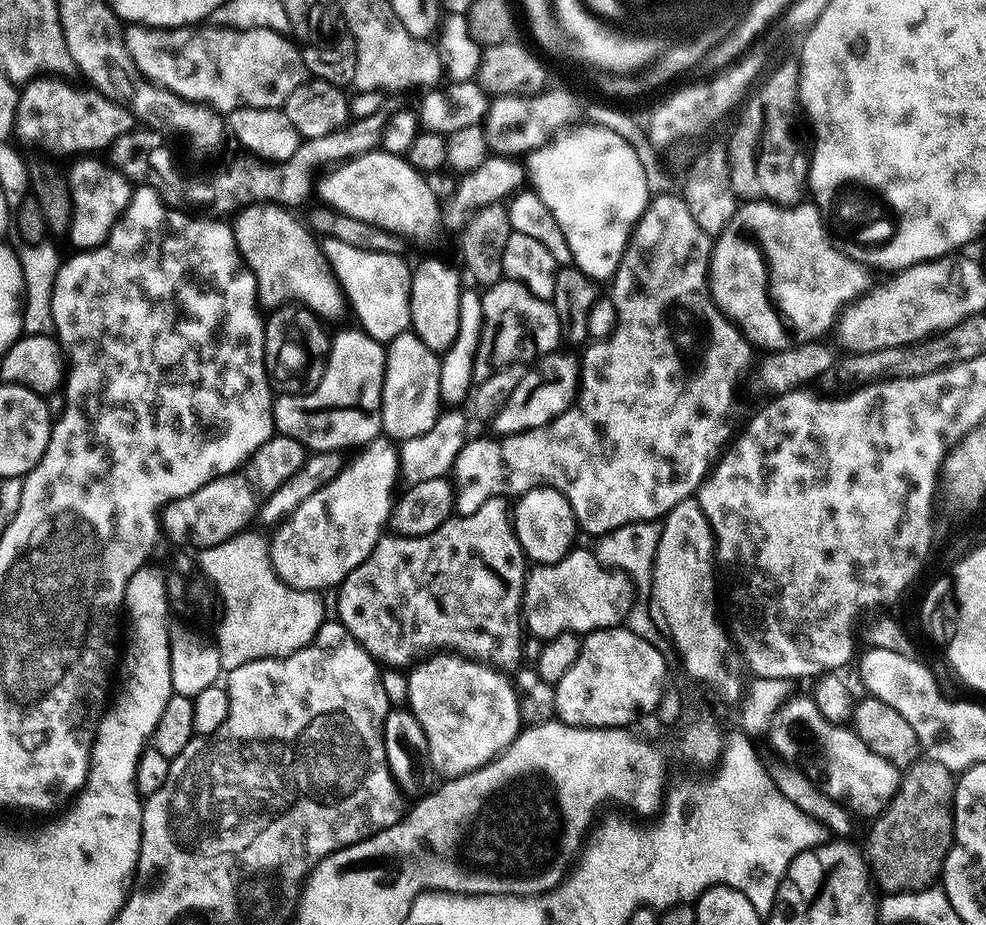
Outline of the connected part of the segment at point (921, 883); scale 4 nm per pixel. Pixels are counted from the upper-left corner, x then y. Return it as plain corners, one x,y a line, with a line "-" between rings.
921,758
916,763
903,769
900,777
900,789
894,794
894,798
886,806
886,810
871,821
872,829
868,832
868,848
866,847
866,859
868,861
868,870
874,881
875,887
881,893
891,894
893,892
921,892
927,888
933,887
941,879
941,872
944,869
944,863
947,860
947,854
953,845
953,836
955,834
955,788
957,777
942,762
934,762
927,758

